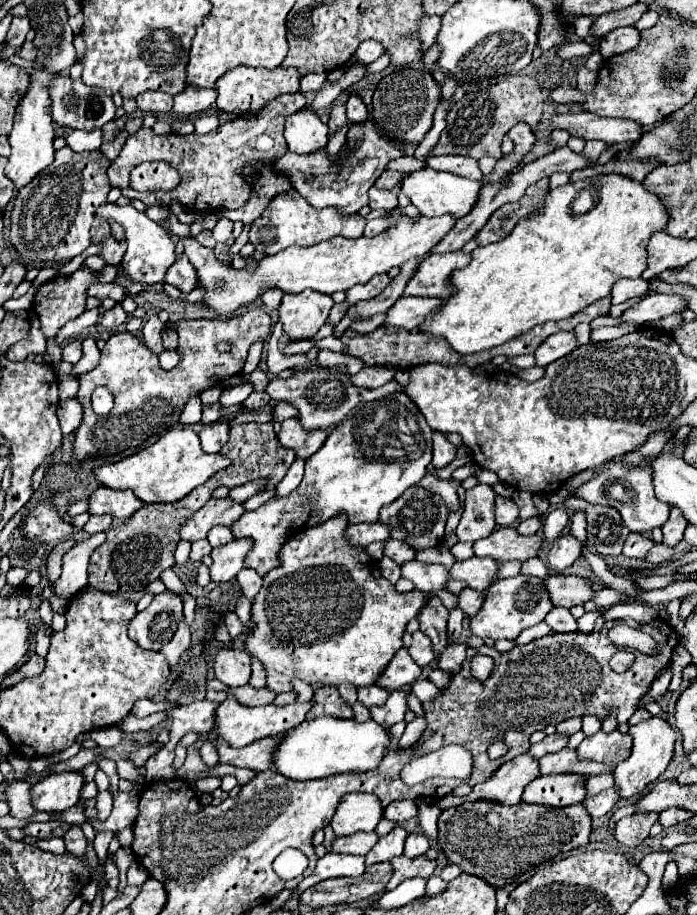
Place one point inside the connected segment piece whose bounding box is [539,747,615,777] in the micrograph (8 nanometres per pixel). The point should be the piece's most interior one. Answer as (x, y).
(565, 761)

